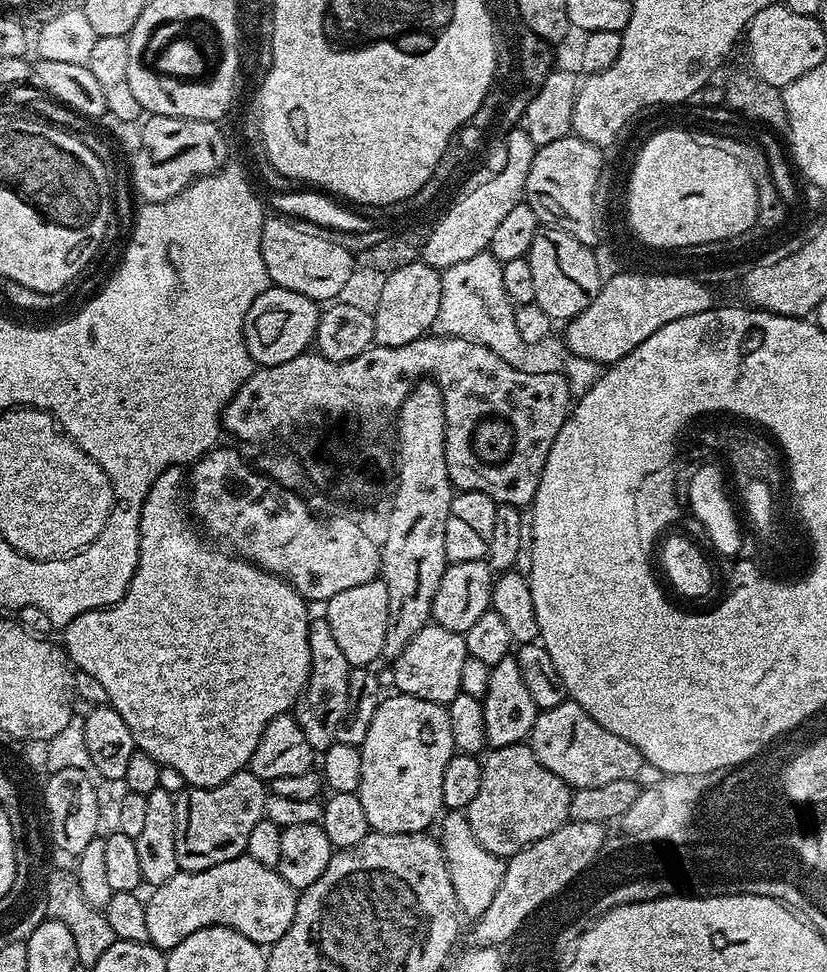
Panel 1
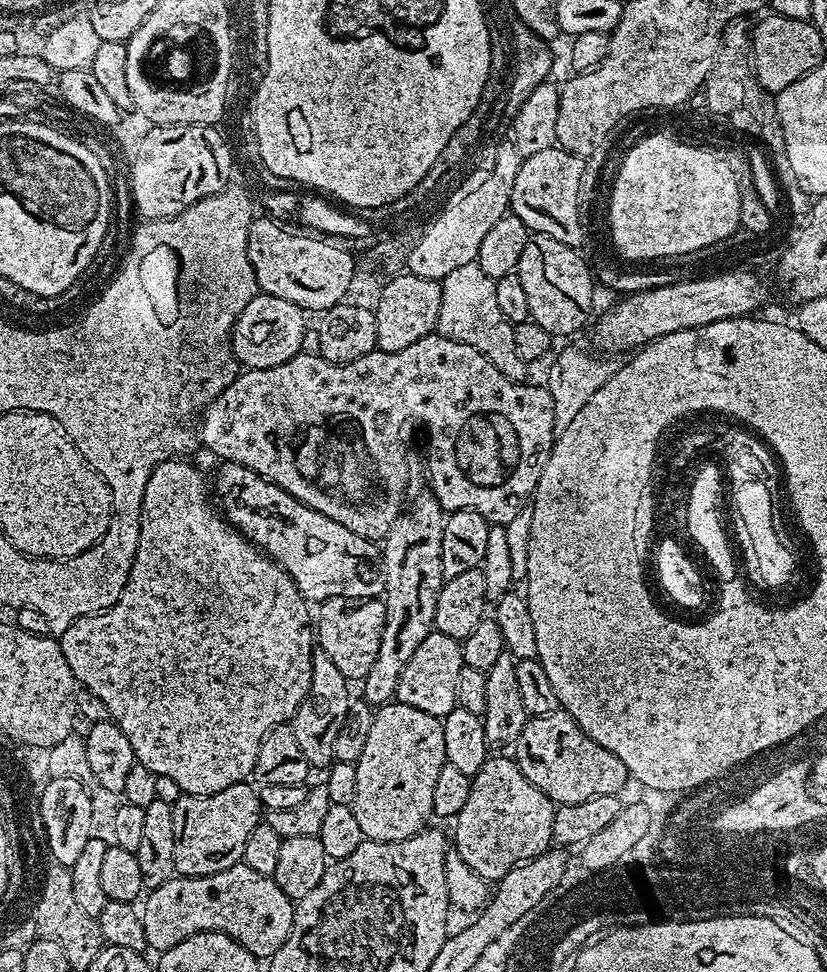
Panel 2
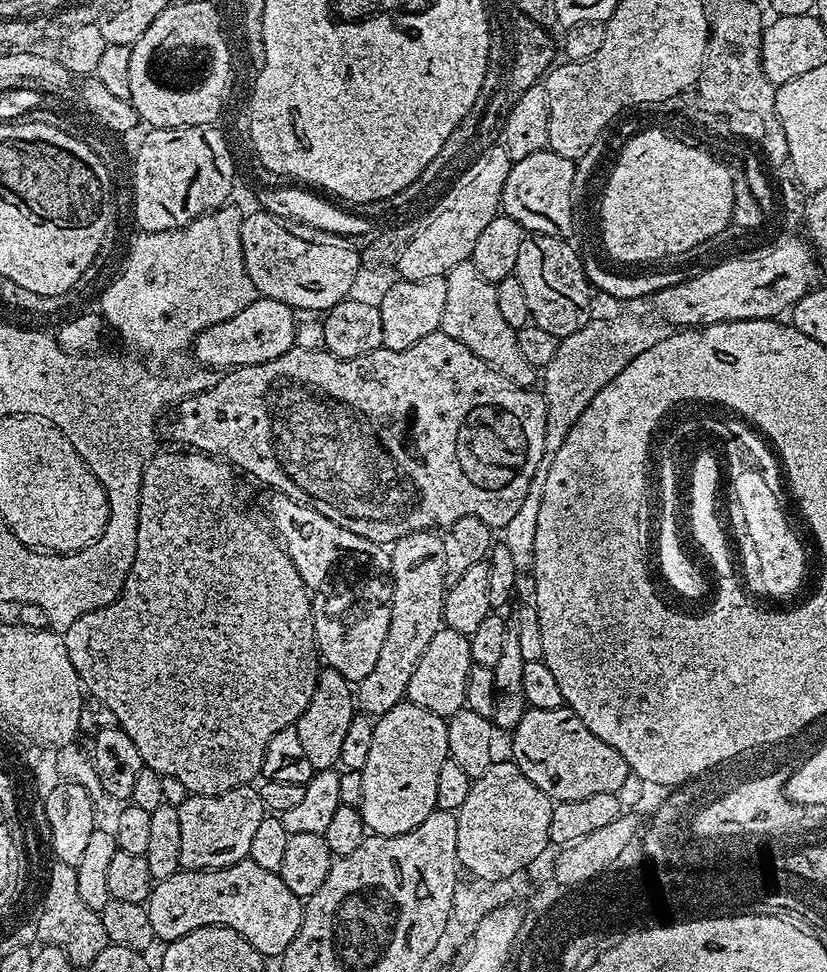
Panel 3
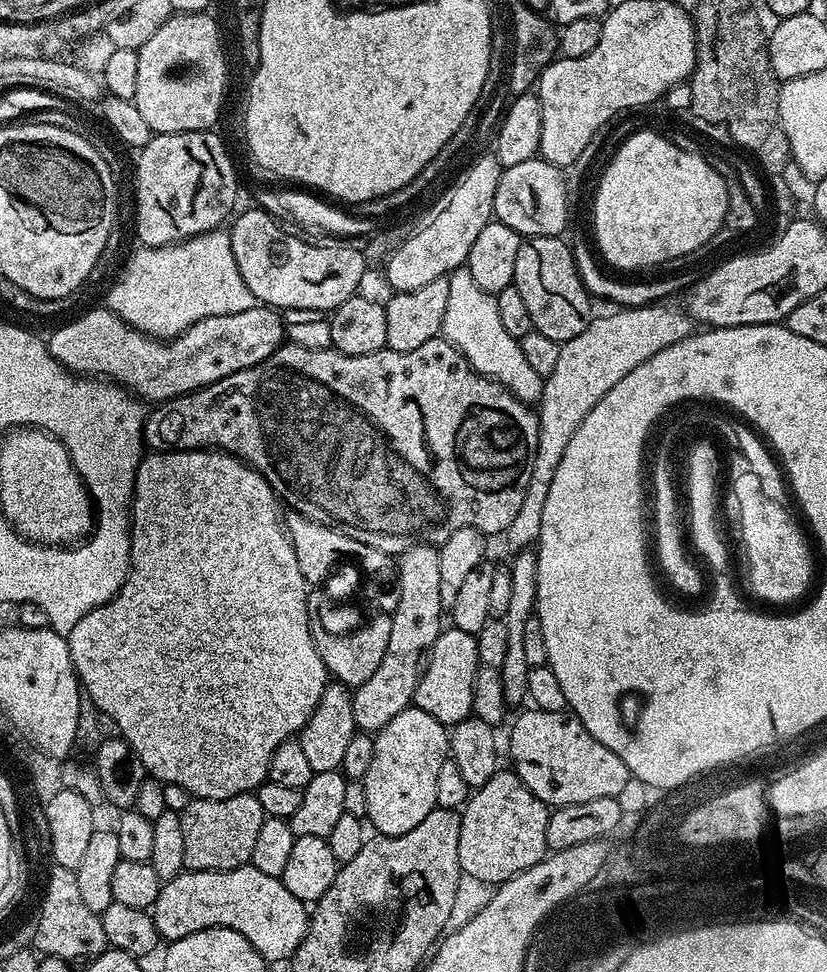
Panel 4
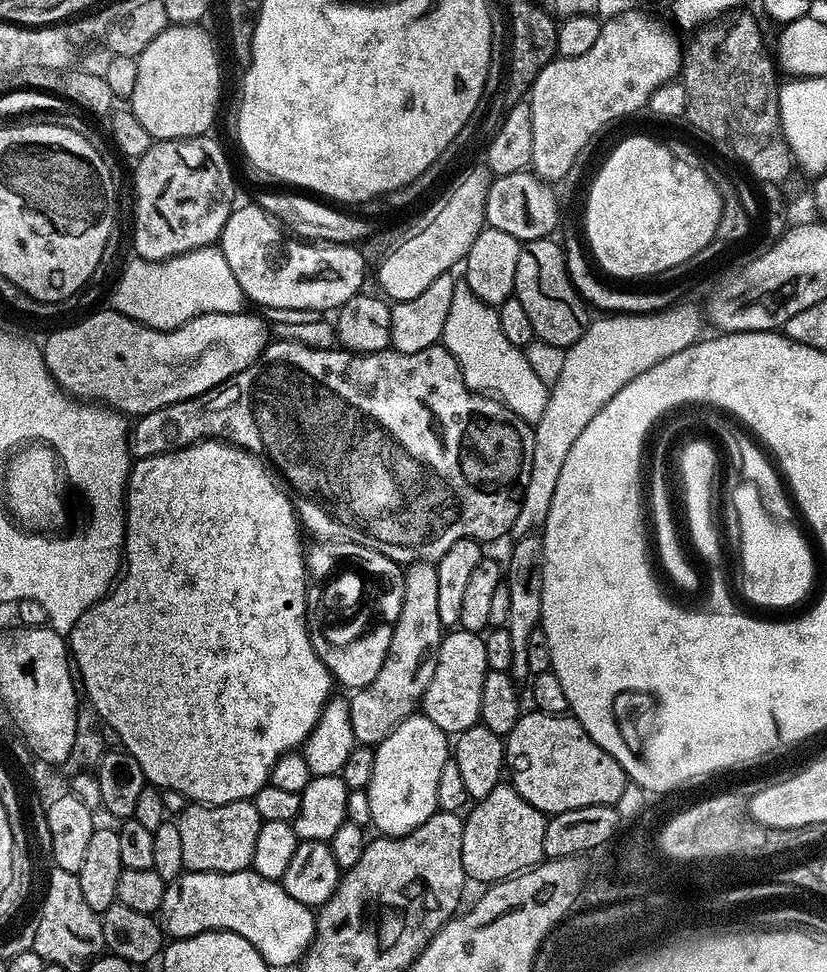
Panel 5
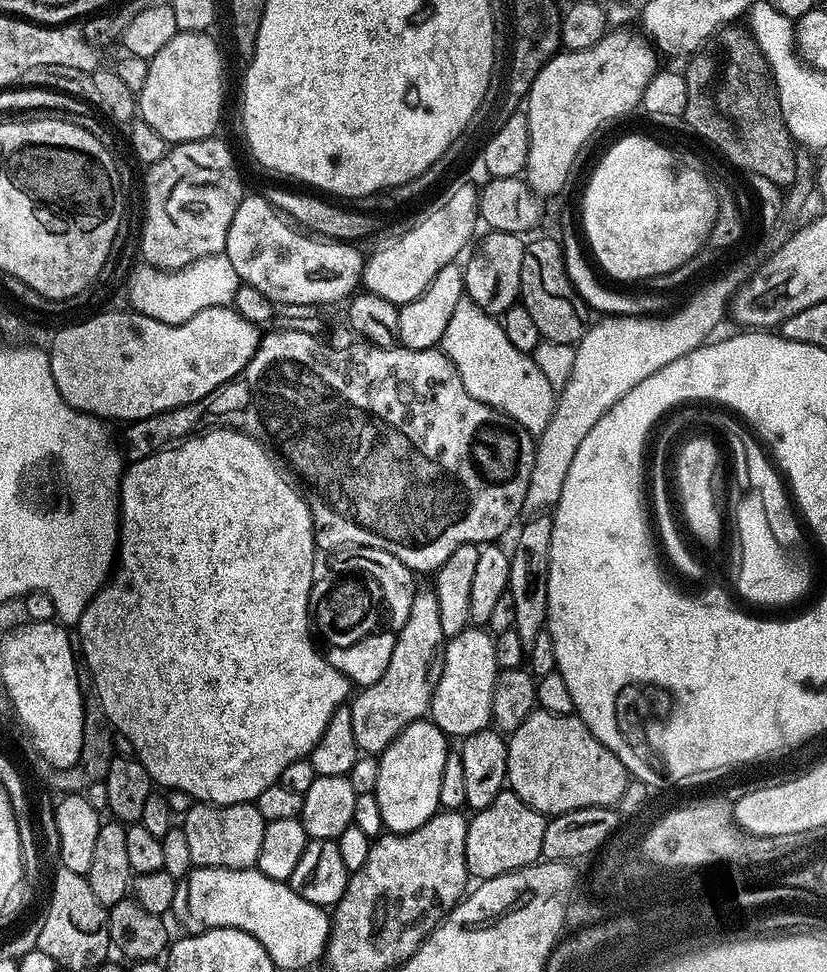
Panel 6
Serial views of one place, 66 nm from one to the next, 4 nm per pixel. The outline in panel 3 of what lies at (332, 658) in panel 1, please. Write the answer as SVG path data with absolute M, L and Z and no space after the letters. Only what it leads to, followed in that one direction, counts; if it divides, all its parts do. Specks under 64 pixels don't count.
M321 667L316 677L314 698L310 698L310 706L306 706L306 710L296 719L294 725L302 747L306 749L306 758L310 758L310 766L315 771L336 768L340 764L342 742L346 739L346 730L350 730L353 715L353 685L345 676L338 674L338 670Z

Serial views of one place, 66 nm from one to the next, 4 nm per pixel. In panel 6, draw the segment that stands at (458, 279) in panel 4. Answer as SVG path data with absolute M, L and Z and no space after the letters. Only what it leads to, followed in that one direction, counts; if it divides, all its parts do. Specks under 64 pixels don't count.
M462 302L446 326L442 351L456 367L468 395L503 412L513 424L529 434L546 430L556 408L557 389L546 382L542 370L538 370L535 359L529 353L517 350L510 343L497 317L488 315L477 304Z

